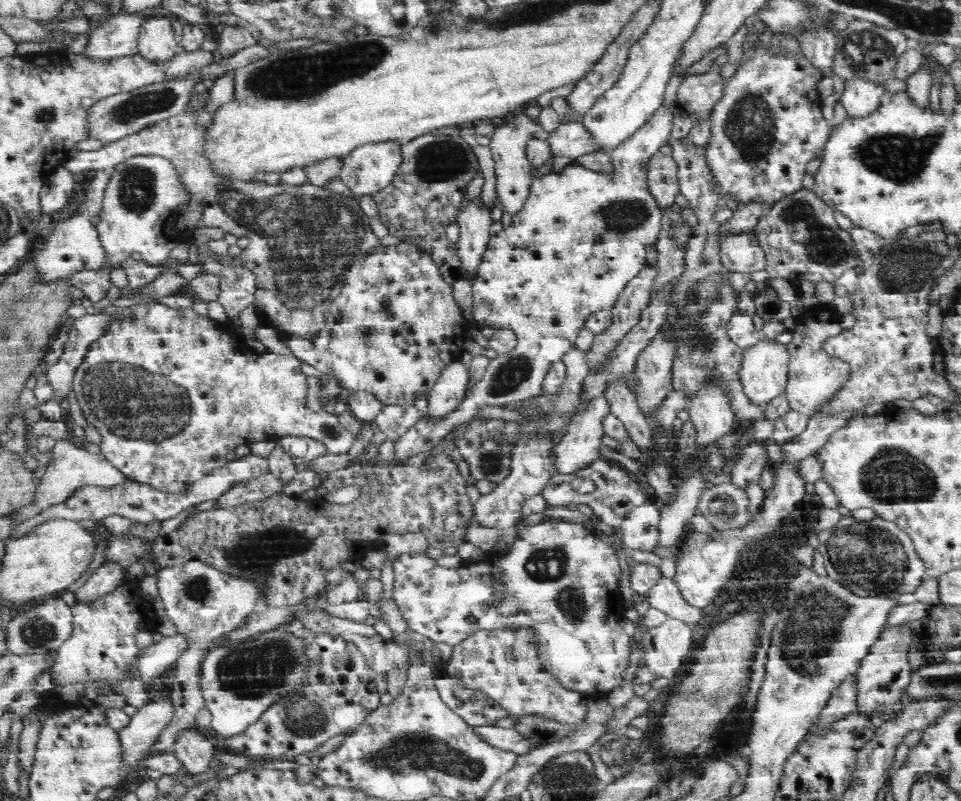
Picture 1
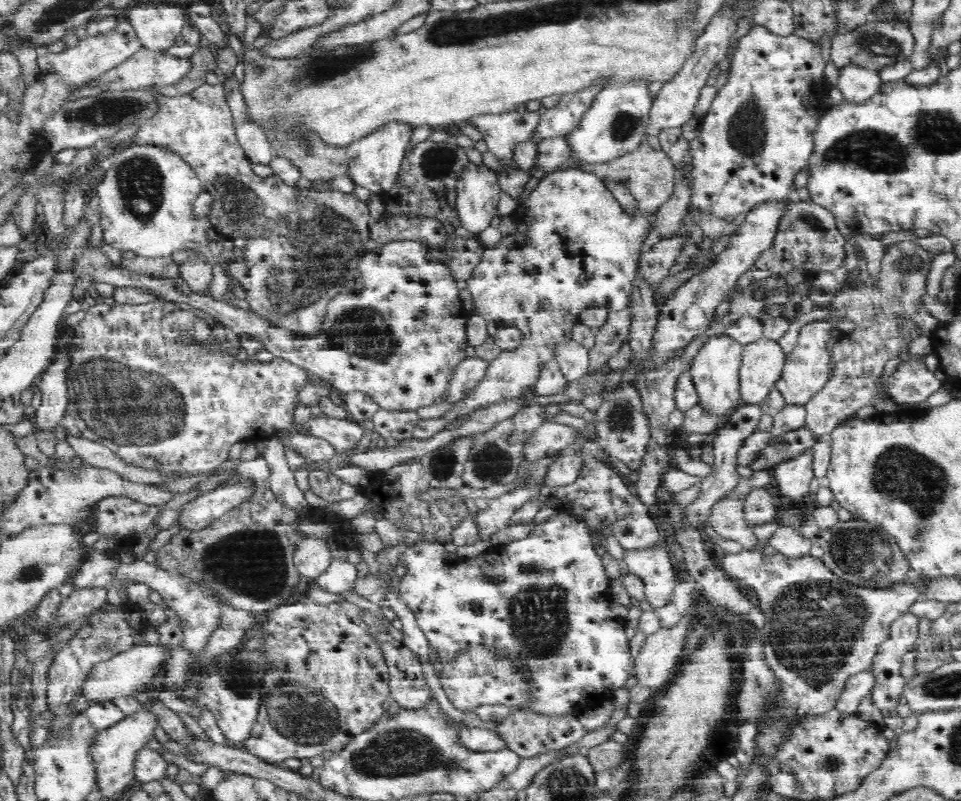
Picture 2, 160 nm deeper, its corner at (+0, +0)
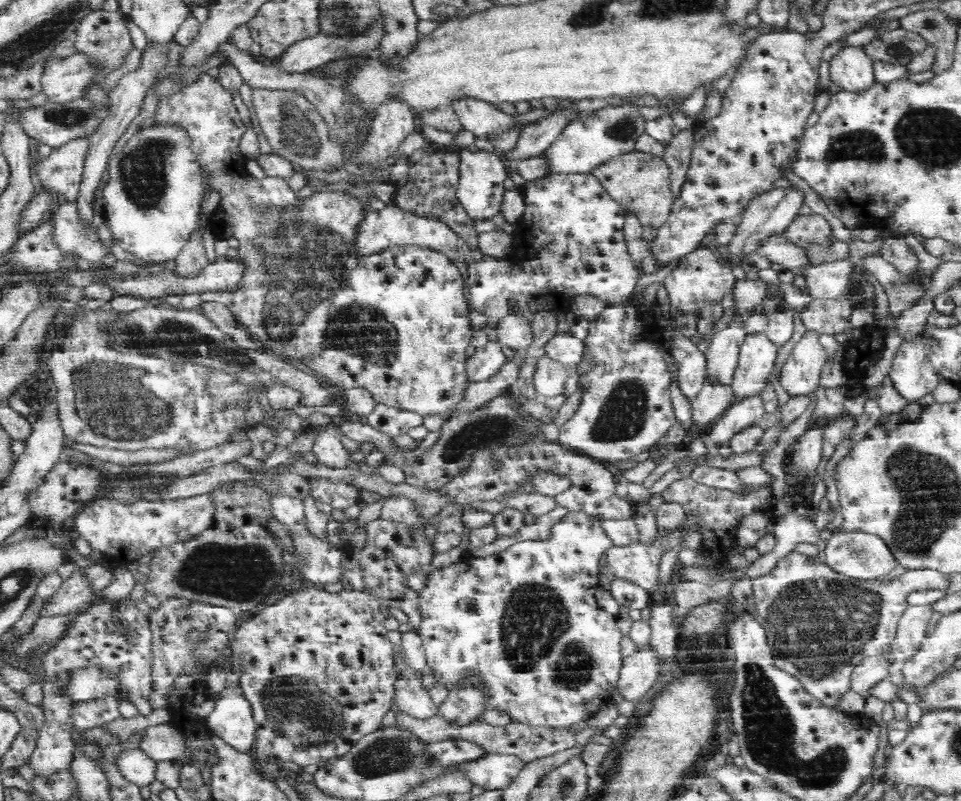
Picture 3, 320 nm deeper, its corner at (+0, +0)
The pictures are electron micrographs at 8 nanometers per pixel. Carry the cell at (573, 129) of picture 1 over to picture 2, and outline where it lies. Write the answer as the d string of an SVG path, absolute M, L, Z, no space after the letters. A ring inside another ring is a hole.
M567 135L543 138L539 143L537 168L545 172L562 169L573 156L573 149Z

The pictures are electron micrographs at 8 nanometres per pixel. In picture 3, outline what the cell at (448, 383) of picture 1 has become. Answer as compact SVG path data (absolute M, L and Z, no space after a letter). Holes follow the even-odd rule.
M488 341L486 346L478 347L475 354L466 361L467 384L490 380L492 376L500 372L505 362L506 357L499 342Z

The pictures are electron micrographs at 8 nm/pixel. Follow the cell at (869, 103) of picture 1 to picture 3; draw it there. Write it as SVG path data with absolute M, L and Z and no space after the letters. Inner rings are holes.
M844 47L829 63L831 81L844 91L861 94L877 82L873 62L860 47Z

